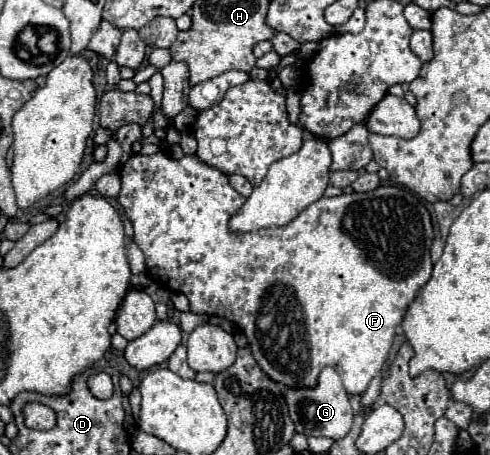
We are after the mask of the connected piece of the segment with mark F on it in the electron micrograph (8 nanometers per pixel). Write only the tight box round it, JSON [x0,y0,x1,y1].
[117,152,433,394]

